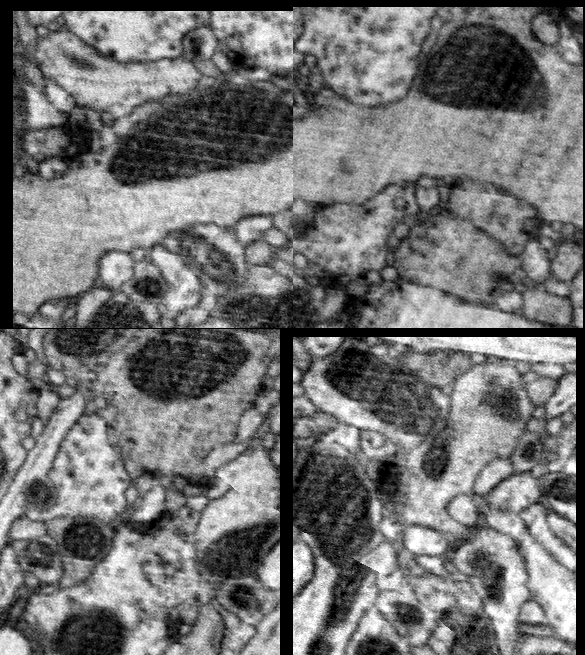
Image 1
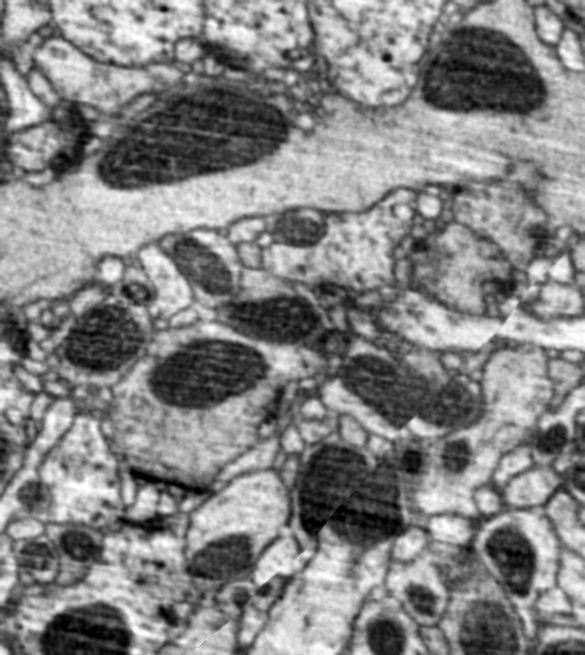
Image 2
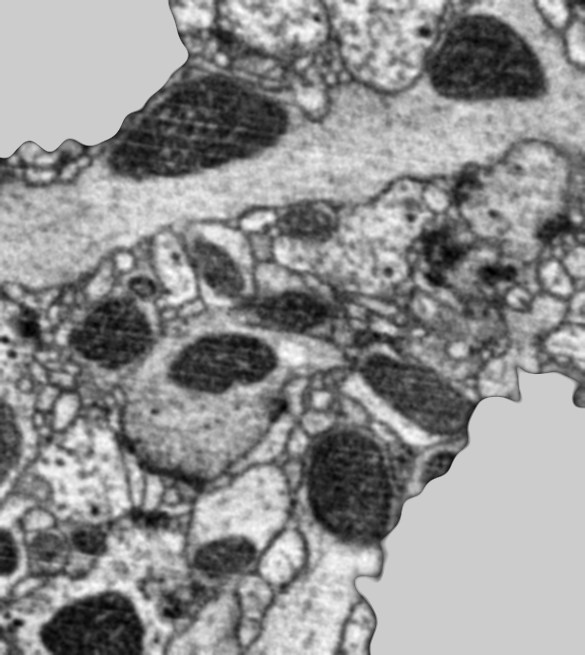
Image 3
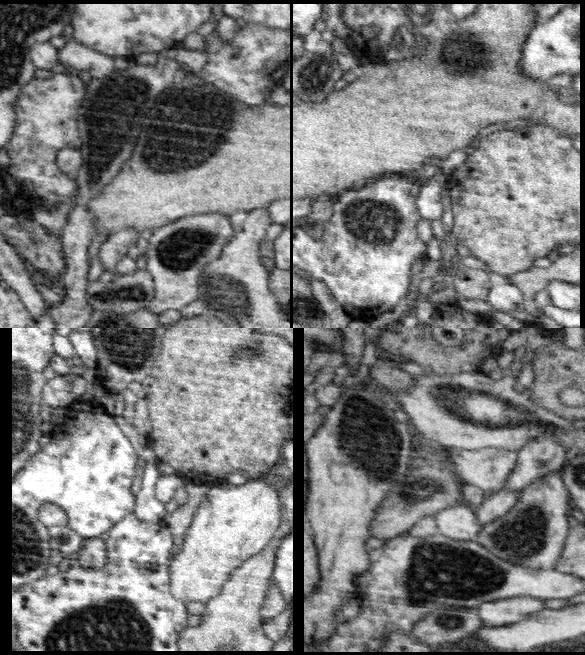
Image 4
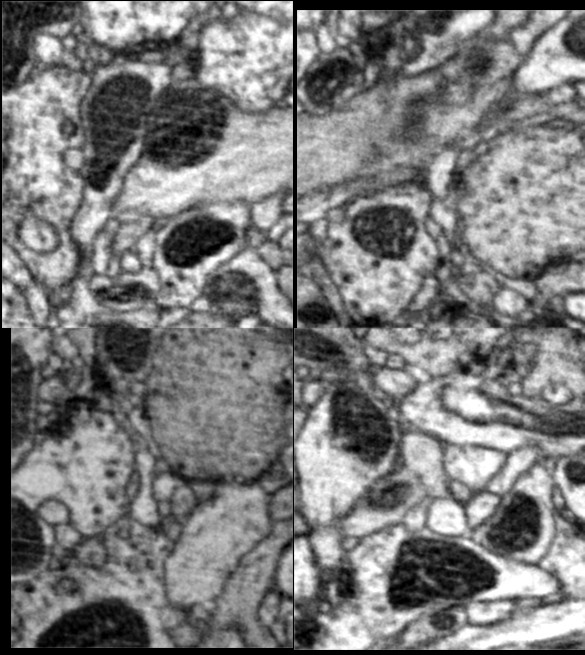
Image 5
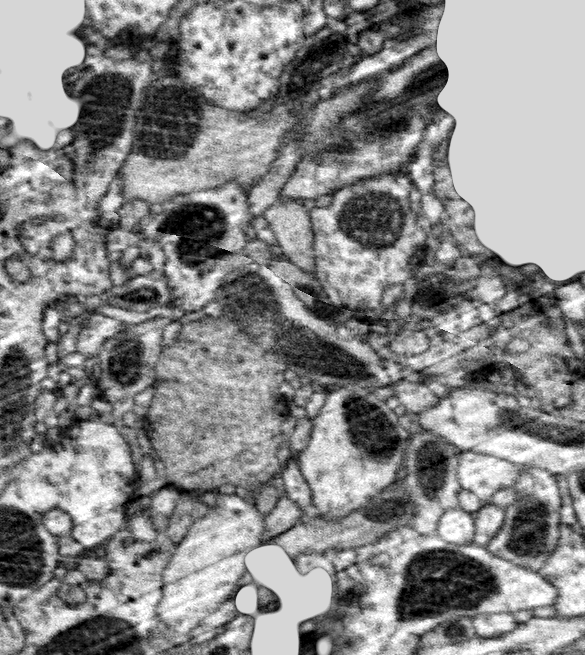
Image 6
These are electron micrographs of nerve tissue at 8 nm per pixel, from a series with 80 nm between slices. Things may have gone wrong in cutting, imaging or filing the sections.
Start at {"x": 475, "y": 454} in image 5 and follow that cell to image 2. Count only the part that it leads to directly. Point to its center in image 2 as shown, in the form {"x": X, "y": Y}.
{"x": 517, "y": 461}

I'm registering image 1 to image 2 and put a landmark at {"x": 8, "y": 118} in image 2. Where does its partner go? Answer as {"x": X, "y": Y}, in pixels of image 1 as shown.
{"x": 19, "y": 115}

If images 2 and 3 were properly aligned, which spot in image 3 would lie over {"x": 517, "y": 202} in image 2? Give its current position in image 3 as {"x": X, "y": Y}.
{"x": 525, "y": 194}

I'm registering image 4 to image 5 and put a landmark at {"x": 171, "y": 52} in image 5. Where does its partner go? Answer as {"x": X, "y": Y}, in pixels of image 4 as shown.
{"x": 166, "y": 55}

